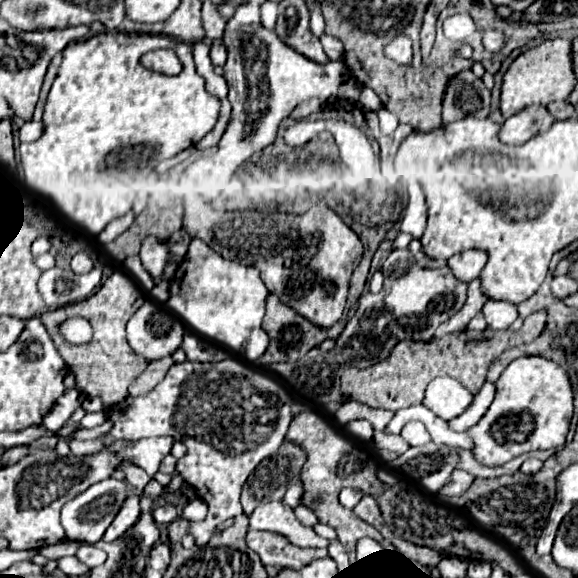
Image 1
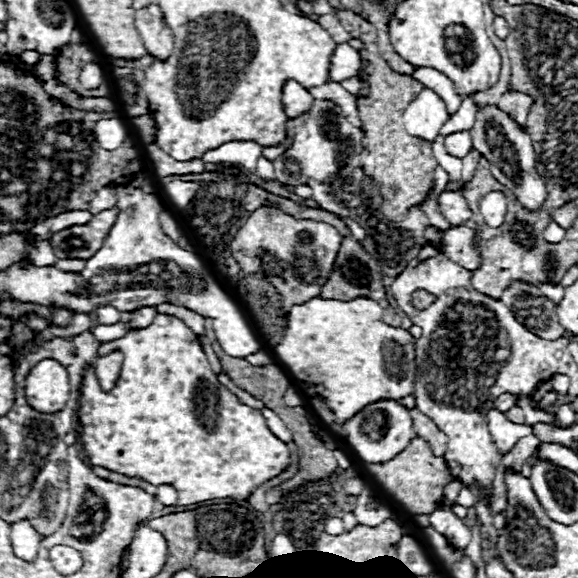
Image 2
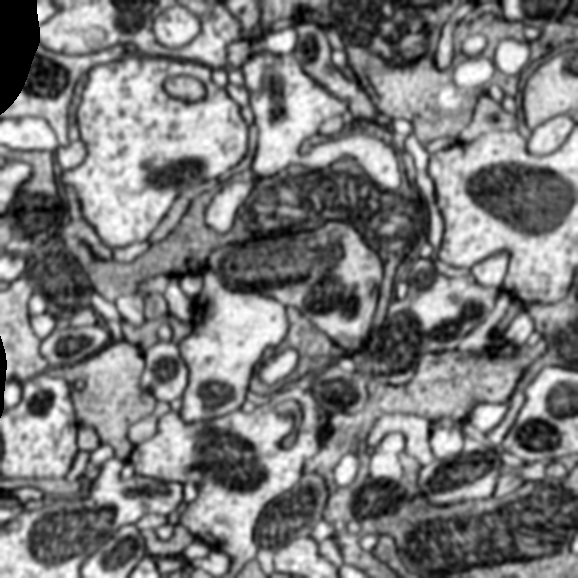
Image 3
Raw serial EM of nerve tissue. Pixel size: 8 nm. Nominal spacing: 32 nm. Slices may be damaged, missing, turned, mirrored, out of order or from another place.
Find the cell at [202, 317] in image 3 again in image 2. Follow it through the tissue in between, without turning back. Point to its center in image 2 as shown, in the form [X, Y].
[341, 347]

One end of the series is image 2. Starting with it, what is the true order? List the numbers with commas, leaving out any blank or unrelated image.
2, 1, 3

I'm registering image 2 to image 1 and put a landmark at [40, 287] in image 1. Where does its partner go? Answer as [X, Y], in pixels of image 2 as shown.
[374, 522]

